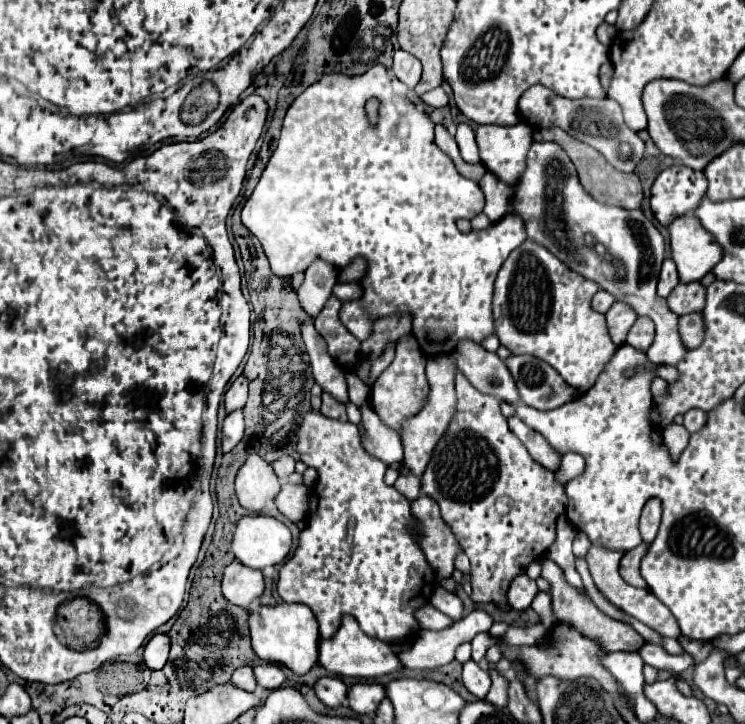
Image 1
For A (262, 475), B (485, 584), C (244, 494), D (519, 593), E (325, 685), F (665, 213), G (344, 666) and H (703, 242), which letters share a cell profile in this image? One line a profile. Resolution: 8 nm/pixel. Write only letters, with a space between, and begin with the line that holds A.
A C
B
D
E
F
G
H

